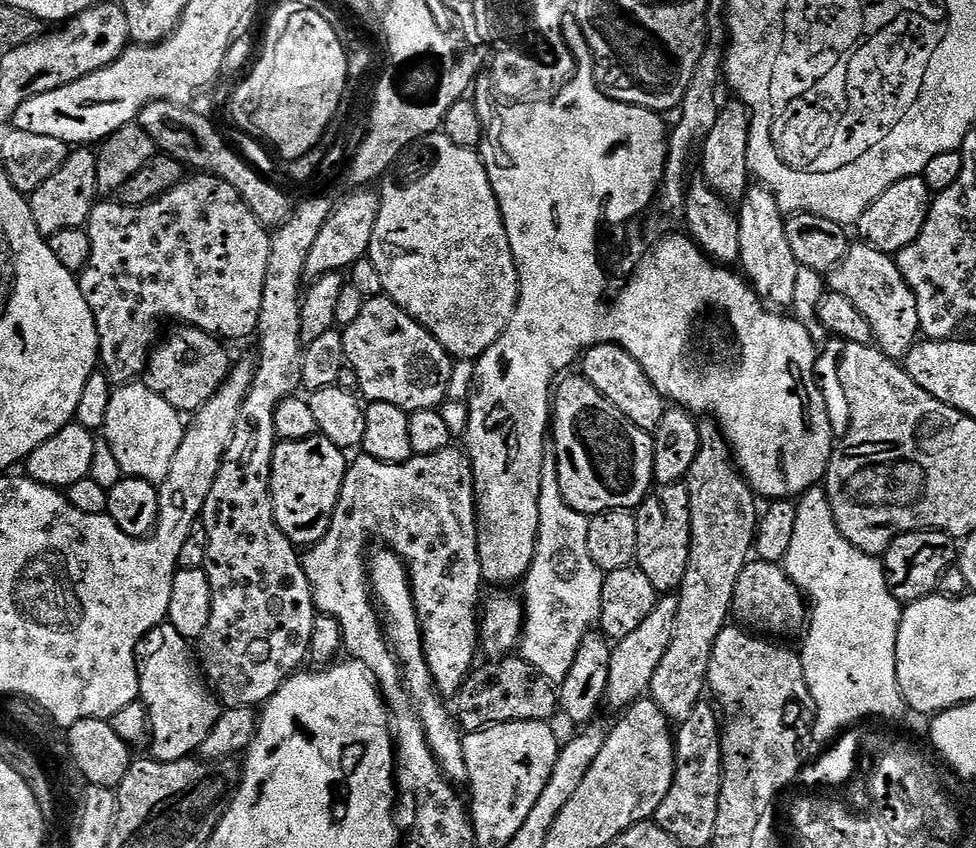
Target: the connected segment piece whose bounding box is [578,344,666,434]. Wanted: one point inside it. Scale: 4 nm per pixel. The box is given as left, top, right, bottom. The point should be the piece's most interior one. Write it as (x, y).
(616, 374)

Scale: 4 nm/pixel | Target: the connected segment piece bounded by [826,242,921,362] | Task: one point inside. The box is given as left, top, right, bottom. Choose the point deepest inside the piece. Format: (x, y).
(871, 278)

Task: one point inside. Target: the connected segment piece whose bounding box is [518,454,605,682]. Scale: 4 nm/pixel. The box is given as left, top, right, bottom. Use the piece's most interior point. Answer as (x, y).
(562, 593)

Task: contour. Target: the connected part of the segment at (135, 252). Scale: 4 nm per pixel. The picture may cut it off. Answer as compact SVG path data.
M192 174L181 180L166 194L150 201L149 204L130 206L119 202L113 202L113 204L97 203L88 215L86 231L90 238L90 258L86 262L84 271L79 273L78 279L82 294L94 314L94 322L98 330L98 342L100 343L98 364L113 385L129 384L147 369L150 349L157 343L158 337L161 335L160 323L163 320L176 320L172 322L197 328L224 342L244 340L247 336L255 337L257 335L256 327L262 314L262 290L266 286L266 266L270 266L272 238L269 229L265 228L264 223L257 218L254 210L250 210L250 206L246 206L246 202L240 197L238 190L234 190L234 186L230 186L230 182L217 176Z

